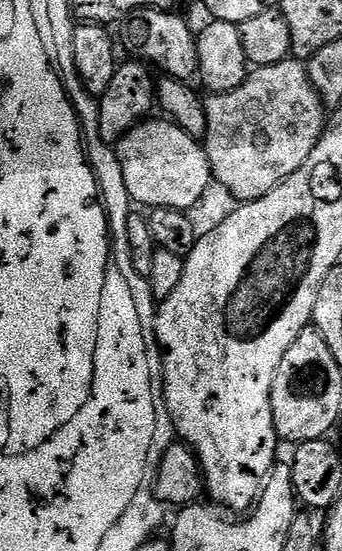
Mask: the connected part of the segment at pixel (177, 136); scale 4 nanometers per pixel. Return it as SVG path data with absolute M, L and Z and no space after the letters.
M145 120L134 127L118 144L118 157L122 176L133 203L159 208L168 206L172 210L187 212L198 203L209 183L213 181L212 169L203 145L191 138L175 122L152 122Z

